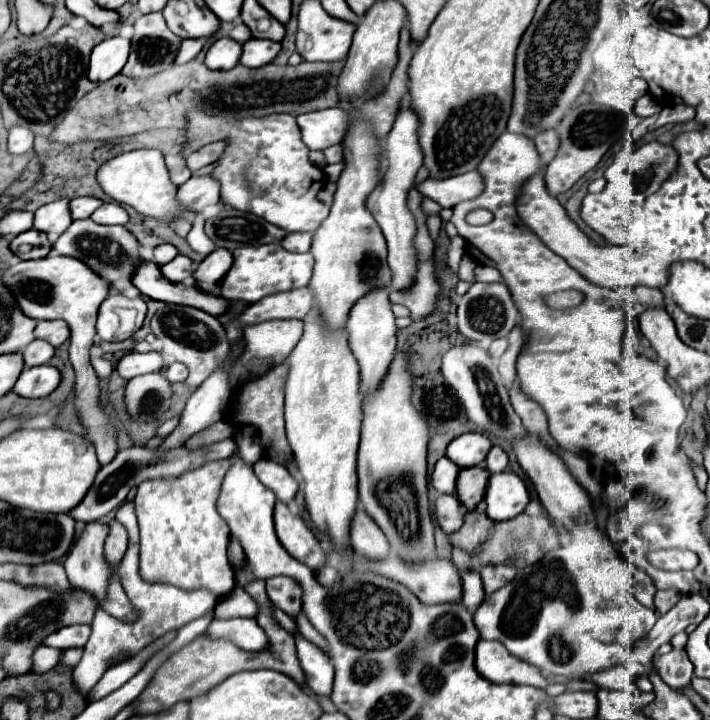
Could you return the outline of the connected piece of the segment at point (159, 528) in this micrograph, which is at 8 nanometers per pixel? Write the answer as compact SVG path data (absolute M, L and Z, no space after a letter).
M215 460L179 478L149 480L139 486L135 496L141 530L139 572L145 582L173 584L181 590L205 588L217 598L235 588L235 572L227 558L229 526L215 510L227 468L229 460Z

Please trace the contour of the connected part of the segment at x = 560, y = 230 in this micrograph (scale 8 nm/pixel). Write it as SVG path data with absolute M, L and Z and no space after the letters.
M539 174L529 178L527 184L523 184L523 188L519 192L519 198L517 198L517 212L519 212L521 220L555 254L565 258L581 276L585 276L595 286L609 288L609 290L619 290L619 288L631 286L629 272L627 272L627 262L633 254L631 248L627 248L627 246L597 246L595 242L591 242L591 238L587 238L587 234L583 230L579 230L577 224L569 218L567 210L557 202L557 198L547 192L545 182Z

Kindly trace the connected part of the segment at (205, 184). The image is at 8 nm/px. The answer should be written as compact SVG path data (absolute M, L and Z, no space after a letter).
M213 174L191 176L183 186L179 186L179 202L193 212L201 212L205 206L217 204L221 194L219 180Z

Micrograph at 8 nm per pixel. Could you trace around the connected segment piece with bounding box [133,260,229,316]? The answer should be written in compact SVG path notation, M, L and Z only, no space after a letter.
M139 262L133 274L133 284L139 288L143 296L149 296L153 300L169 302L169 304L183 304L193 306L199 310L207 310L211 316L219 316L227 310L229 300L213 294L205 294L197 290L197 286L185 286L185 284L171 284L163 278L161 270L153 262Z

